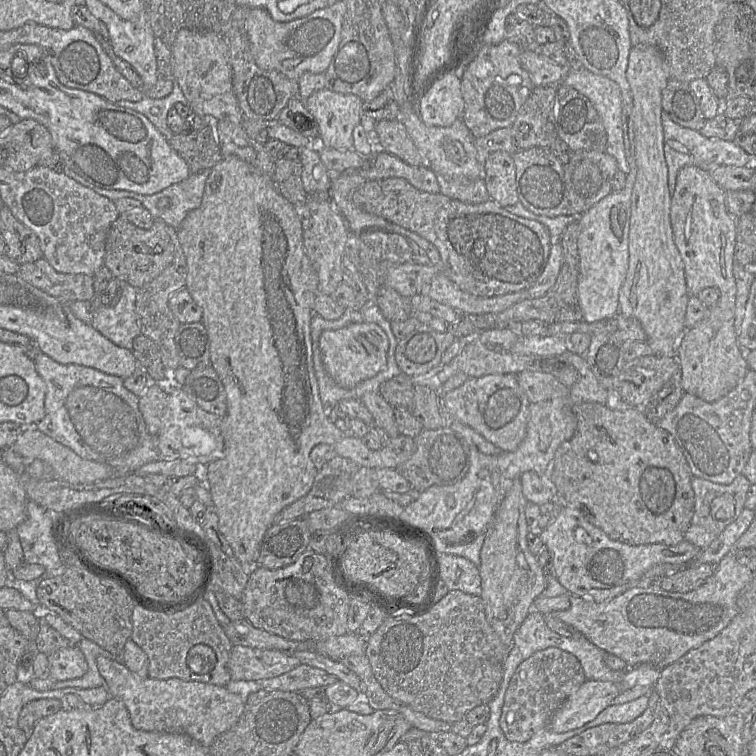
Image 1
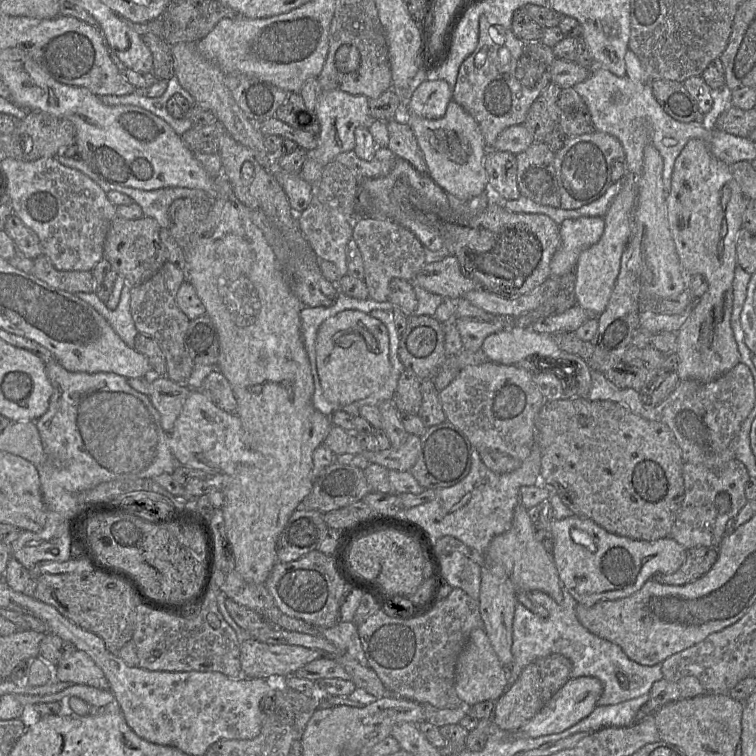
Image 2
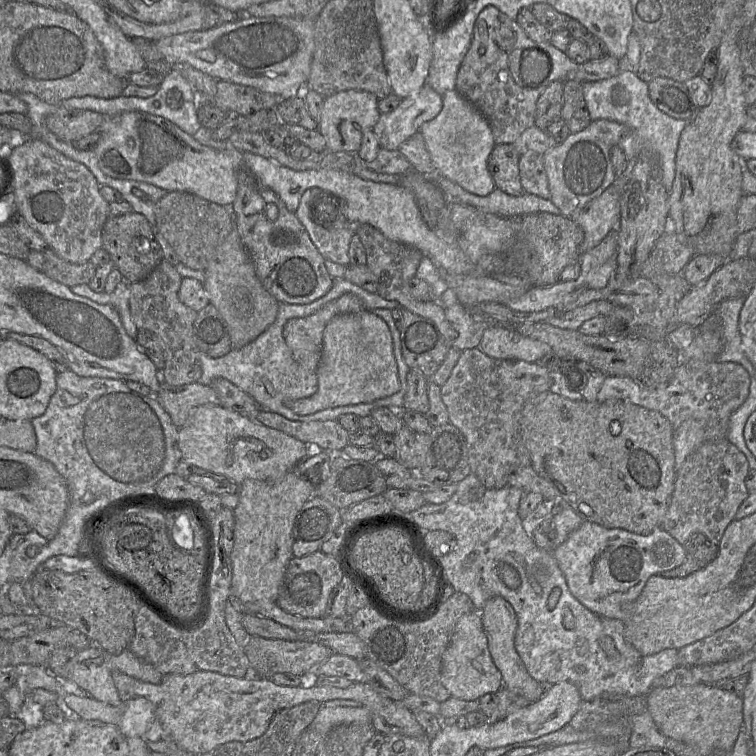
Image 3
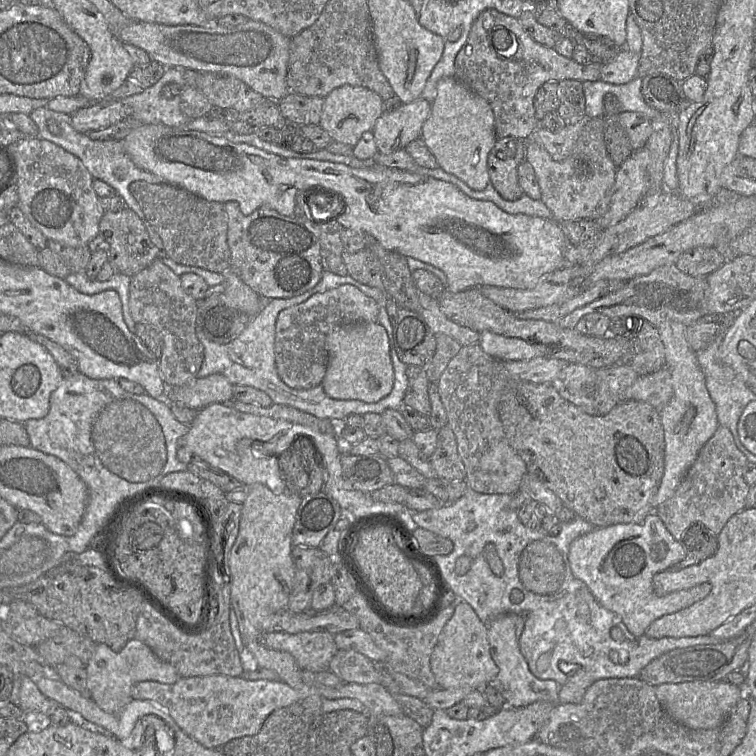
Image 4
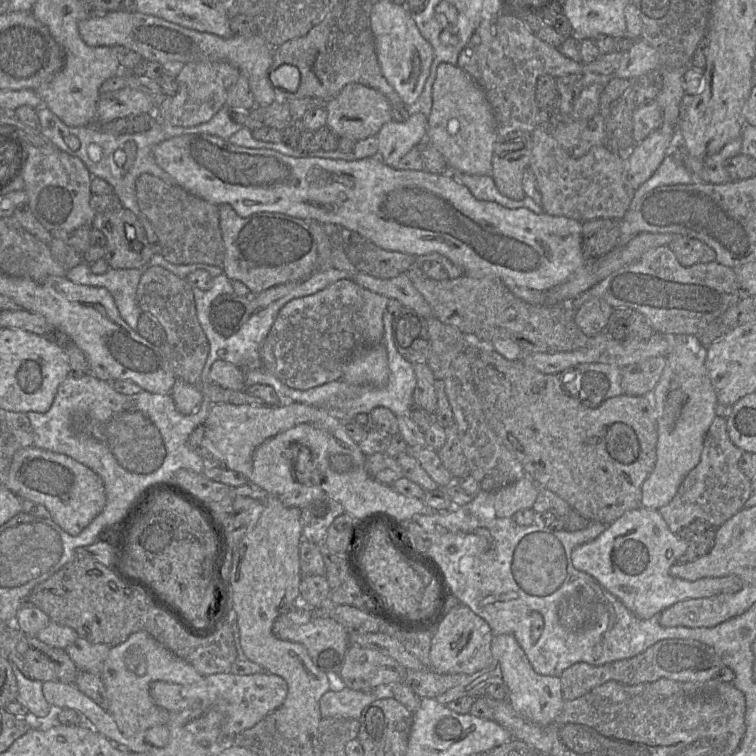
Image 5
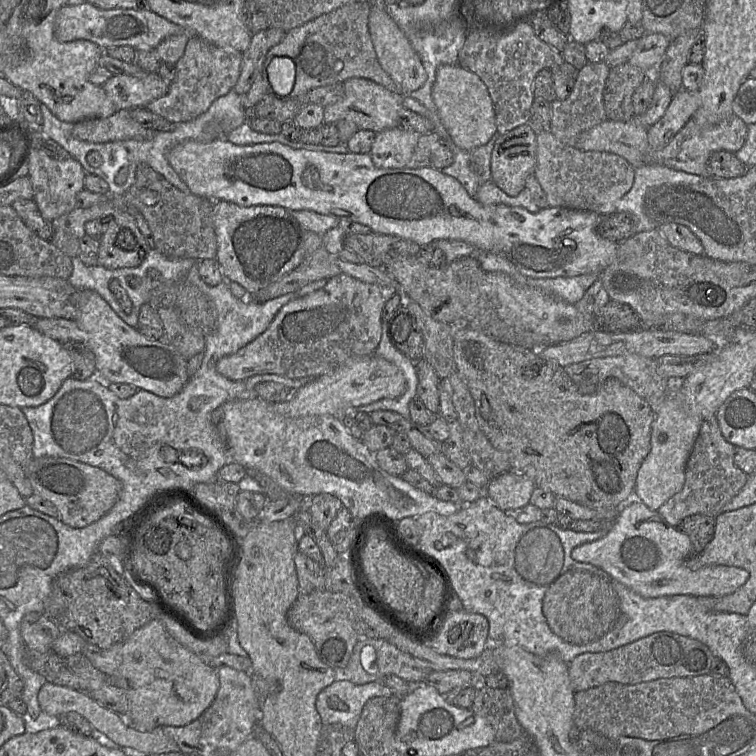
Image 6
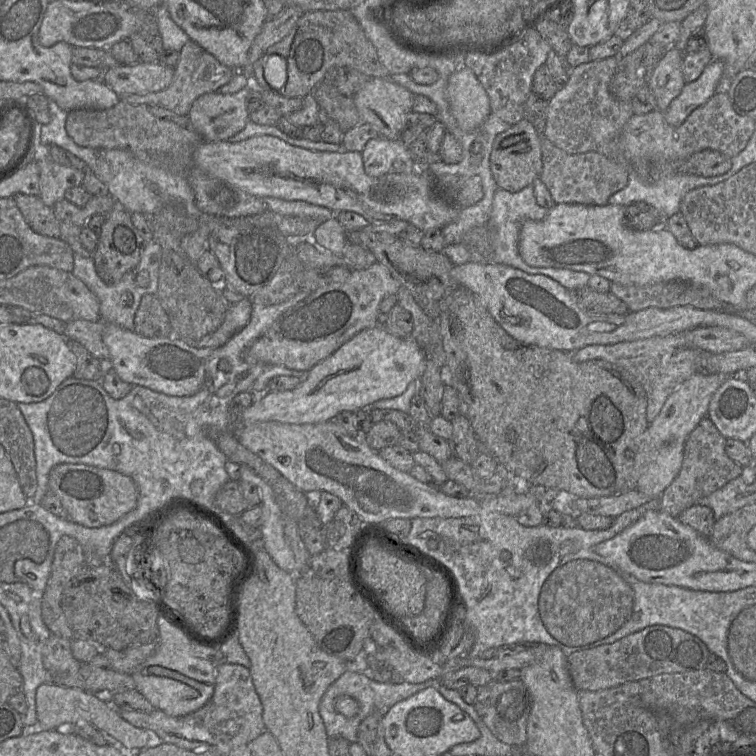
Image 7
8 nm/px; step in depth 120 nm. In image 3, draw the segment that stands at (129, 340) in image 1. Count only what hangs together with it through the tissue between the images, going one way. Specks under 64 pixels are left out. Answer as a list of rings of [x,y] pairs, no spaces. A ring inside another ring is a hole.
[[[121,281],[111,293],[94,292],[88,284],[80,284],[70,287],[73,293],[84,296],[98,304],[110,305],[118,312],[122,325],[126,333],[136,339],[138,328],[134,324],[129,308],[129,284],[126,281]]]

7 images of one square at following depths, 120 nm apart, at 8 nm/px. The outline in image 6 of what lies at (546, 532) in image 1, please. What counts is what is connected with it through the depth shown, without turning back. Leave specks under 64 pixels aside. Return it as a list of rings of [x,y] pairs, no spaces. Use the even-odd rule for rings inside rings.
[[[632,499],[622,507],[611,531],[604,538],[574,548],[572,558],[604,570],[644,598],[727,596],[749,579],[748,571],[734,566],[713,565],[692,570],[686,565],[687,558],[692,554],[692,543],[679,527],[671,526],[658,511]]]

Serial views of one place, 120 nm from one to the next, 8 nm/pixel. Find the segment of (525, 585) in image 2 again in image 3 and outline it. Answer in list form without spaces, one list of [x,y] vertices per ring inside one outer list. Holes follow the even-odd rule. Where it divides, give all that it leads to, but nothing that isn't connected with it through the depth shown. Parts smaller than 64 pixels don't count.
[[[494,596],[486,601],[480,615],[488,640],[488,649],[495,666],[501,672],[503,687],[522,695],[530,702],[537,702],[545,694],[547,687],[530,676],[515,649],[514,638],[517,629],[515,610],[504,598]]]

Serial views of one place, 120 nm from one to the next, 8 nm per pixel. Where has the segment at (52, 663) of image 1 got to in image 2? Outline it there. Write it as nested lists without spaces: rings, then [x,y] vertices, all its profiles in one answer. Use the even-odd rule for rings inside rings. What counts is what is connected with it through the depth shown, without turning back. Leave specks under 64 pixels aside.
[[[76,649],[68,657],[63,657],[53,669],[56,681],[110,690],[109,682],[103,671],[84,651]]]

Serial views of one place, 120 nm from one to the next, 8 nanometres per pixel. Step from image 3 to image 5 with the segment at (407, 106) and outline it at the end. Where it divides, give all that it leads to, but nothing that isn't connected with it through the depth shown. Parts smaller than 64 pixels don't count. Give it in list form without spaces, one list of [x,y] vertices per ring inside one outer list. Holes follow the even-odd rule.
[[[412,109],[405,122],[390,120],[376,134],[377,156],[389,166],[396,163],[413,147],[424,143],[427,131],[427,117]]]

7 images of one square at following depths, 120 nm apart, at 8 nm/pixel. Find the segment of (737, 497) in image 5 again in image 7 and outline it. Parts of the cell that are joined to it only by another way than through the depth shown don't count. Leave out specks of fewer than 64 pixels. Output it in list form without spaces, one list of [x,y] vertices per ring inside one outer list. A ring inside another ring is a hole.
[[[704,417],[689,434],[684,444],[683,462],[679,474],[660,496],[660,510],[679,518],[687,508],[742,475],[743,467],[732,460],[725,451],[726,438],[713,421]]]

